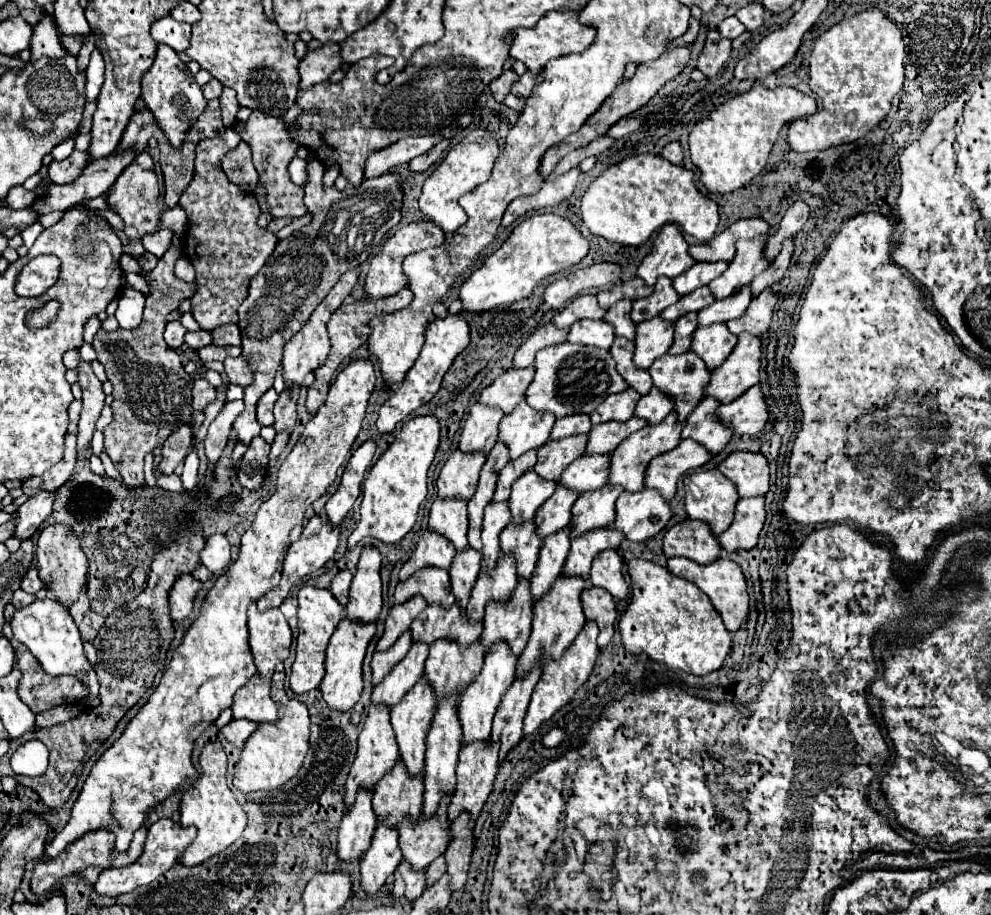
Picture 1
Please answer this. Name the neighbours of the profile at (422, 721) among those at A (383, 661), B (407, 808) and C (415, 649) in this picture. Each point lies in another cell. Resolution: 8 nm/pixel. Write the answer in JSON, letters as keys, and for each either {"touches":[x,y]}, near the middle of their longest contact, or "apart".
{"A":"apart","B":{"touches":[407,769]},"C":{"touches":[408,690]}}

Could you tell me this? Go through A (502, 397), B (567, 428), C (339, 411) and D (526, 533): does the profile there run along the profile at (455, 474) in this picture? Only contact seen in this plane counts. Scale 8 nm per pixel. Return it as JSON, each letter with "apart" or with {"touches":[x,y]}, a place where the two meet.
{"A":"apart","B":"apart","C":"apart","D":"apart"}

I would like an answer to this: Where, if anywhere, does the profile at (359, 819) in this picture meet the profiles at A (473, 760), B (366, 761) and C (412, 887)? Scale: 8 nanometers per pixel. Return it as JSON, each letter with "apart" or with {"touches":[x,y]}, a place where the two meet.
{"A":"apart","B":{"touches":[356,794]},"C":"apart"}

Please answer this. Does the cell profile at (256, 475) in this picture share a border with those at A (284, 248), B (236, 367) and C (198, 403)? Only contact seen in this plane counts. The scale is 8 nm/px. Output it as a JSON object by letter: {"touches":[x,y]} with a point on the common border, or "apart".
{"A":{"touches":[253,438]},"B":"apart","C":"apart"}

